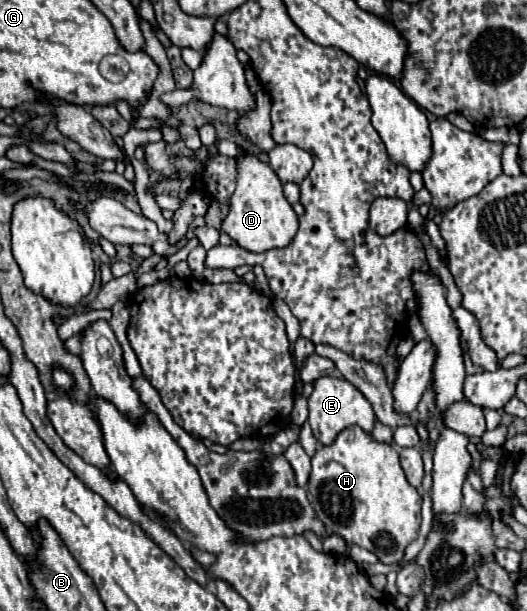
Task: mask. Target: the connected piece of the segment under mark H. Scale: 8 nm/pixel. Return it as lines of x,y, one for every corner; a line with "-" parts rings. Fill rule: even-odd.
360,426
344,428
332,444
320,446
316,450
316,454
312,456
312,470
308,478
308,500
314,506
316,516
330,532
342,536
348,544
358,544
360,548
374,552
382,564
400,562
404,556
404,548
416,538
420,528
422,496
404,478
398,450
388,442
374,440

